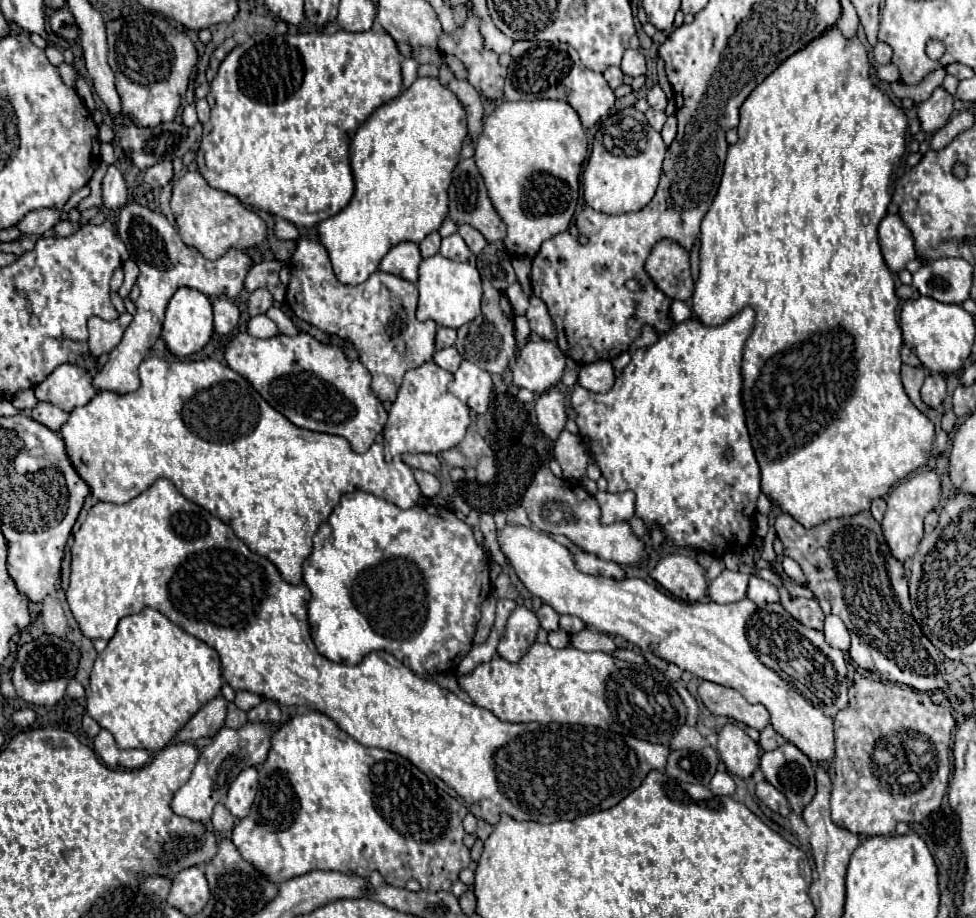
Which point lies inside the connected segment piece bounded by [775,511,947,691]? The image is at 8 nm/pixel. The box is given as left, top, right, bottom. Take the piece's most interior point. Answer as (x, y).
(846, 561)

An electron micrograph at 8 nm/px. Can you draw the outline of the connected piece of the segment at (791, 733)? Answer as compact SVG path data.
M507 525L503 531L497 531L497 541L501 545L501 551L509 557L523 585L543 603L551 605L559 615L575 615L595 631L619 635L629 643L637 645L641 651L651 651L661 659L679 665L683 671L693 673L699 679L713 681L739 691L749 703L765 705L771 713L771 725L775 727L775 731L779 731L787 741L791 741L805 755L809 755L813 763L825 763L825 767L833 763L833 719L837 711L847 703L847 661L843 651L833 649L825 643L821 631L813 631L797 623L781 607L781 603L773 603L771 611L757 607L749 599L741 599L727 605L719 605L709 599L685 603L673 599L671 595L657 589L653 583L647 583L643 579L585 575L575 567L573 555L567 547L559 545L547 533L541 533L533 527Z

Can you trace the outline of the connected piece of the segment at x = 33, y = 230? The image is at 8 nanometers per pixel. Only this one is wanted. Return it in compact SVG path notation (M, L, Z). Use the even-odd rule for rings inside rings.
M39 209L39 211L31 211L29 215L25 215L25 219L17 223L17 229L25 235L43 235L45 231L53 229L57 221L59 221L59 211Z

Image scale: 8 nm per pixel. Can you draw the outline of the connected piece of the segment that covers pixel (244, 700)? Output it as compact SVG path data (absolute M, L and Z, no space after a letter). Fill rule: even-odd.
M237 691L235 703L237 703L237 707L241 707L243 711L249 711L249 709L255 707L257 703L261 703L261 697L255 695L255 693L249 693L249 691Z

